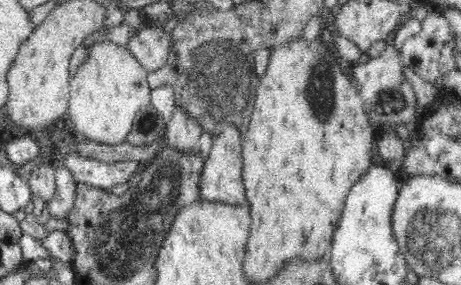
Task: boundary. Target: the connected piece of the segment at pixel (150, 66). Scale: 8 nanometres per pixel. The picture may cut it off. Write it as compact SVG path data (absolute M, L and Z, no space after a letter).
M143 26L129 42L128 50L147 72L153 72L165 66L172 42L172 34Z

